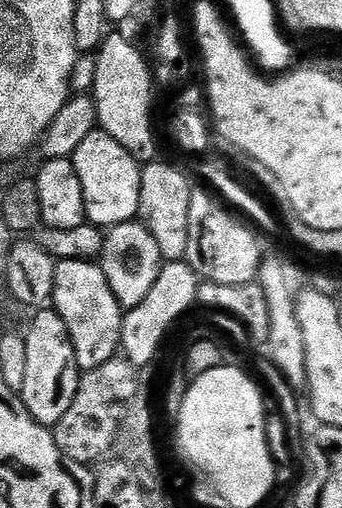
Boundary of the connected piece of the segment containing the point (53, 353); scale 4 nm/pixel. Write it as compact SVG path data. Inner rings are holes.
M52 307L42 308L33 317L29 330L23 336L27 343L27 371L23 374L23 387L19 396L25 409L40 425L52 427L63 419L75 391L79 391L82 370L77 368L75 347L69 338L63 319Z

